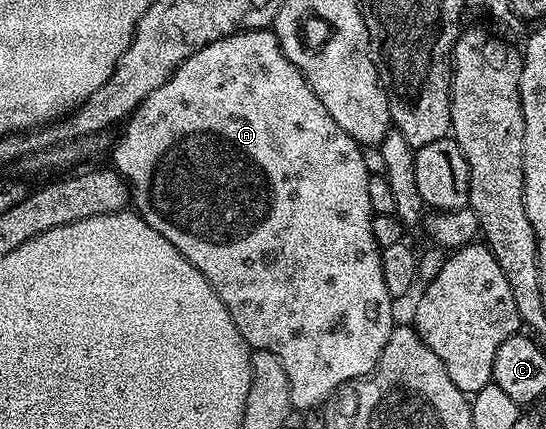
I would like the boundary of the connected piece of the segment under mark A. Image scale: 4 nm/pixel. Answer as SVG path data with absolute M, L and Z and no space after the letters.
M272 29L245 30L199 48L195 56L186 60L169 77L167 84L155 88L155 92L151 92L151 96L139 104L137 110L129 115L123 129L125 134L119 135L113 146L111 166L128 182L136 213L151 228L155 228L159 236L171 240L171 244L175 244L177 251L192 266L199 268L211 288L215 288L219 300L223 300L227 312L231 312L231 320L235 320L235 328L239 328L248 346L254 351L271 352L282 362L290 384L290 404L294 411L312 411L328 402L329 397L346 382L355 382L372 374L395 325L395 302L389 297L387 283L383 280L381 247L373 235L375 215L371 208L371 196L367 196L371 175L367 164L363 164L362 147L347 136L347 132L343 132L335 120L331 120L331 112L319 104L319 96L315 96L299 68L295 68L293 61L283 52Z

